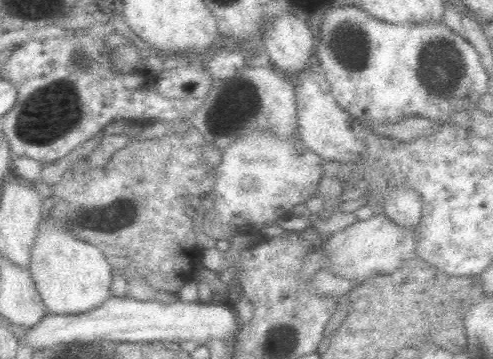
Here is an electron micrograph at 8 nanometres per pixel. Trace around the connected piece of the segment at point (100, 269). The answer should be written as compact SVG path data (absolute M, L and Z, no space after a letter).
M49 218L47 224L49 226L37 236L29 262L31 276L47 310L51 314L73 314L73 312L79 314L97 308L111 296L109 294L113 282L111 266L107 264L105 256L97 246L77 238L69 230L59 228L55 218Z

